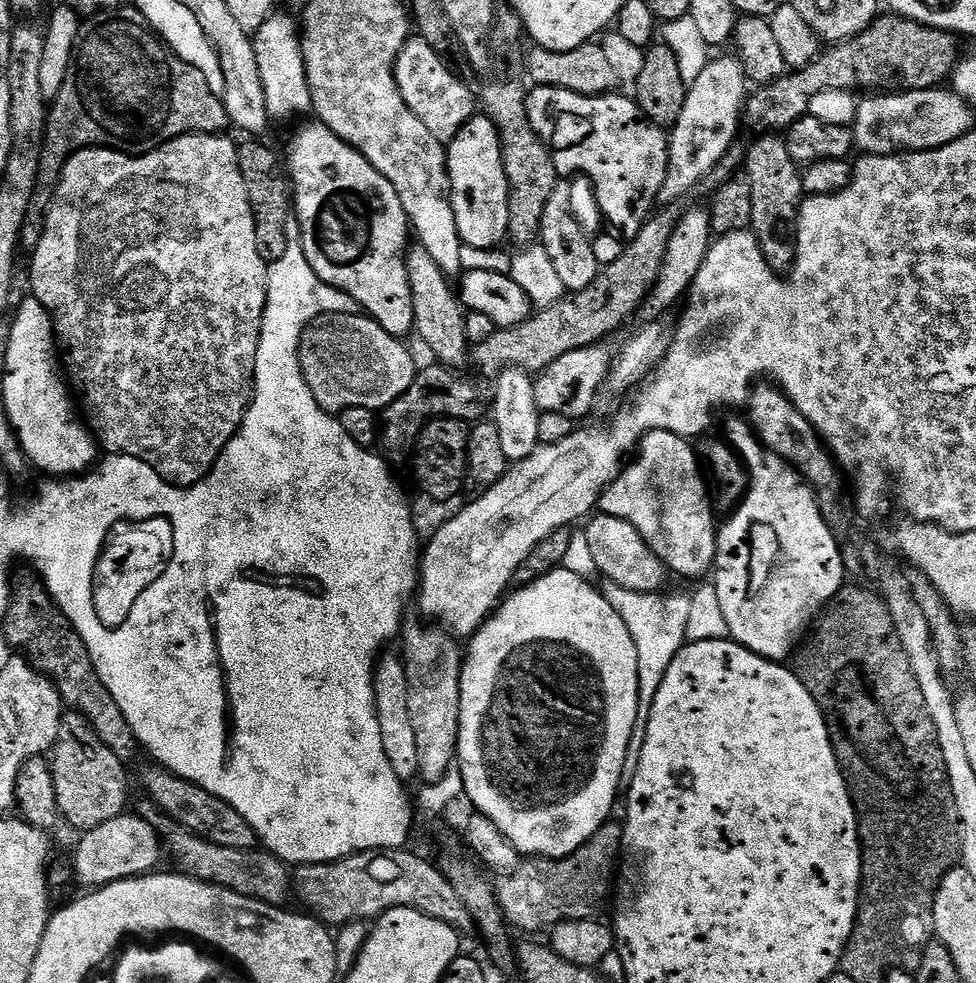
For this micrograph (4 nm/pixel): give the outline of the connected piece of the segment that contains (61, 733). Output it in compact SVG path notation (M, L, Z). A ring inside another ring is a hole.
M76 710L60 721L56 745L50 753L54 794L59 815L79 830L102 826L110 818L125 815L128 804L128 776L123 764L98 738L91 725Z

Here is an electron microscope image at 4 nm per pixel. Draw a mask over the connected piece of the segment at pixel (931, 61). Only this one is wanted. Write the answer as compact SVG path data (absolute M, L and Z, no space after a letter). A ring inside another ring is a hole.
M895 14L877 15L874 23L866 30L862 30L850 40L829 47L832 49L825 56L824 53L817 55L816 59L805 68L789 71L773 84L759 85L746 101L747 123L748 120L752 124L760 123L764 130L772 134L786 130L794 122L798 122L802 117L808 115L810 100L824 90L846 90L855 93L856 88L872 88L868 90L901 88L913 92L943 85L954 71L954 61L957 59L956 43L958 43L957 37L951 32L940 32L937 28L925 28Z

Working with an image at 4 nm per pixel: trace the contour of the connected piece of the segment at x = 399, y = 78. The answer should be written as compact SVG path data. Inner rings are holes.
M409 38L402 46L396 59L396 81L406 106L410 106L426 130L442 142L451 142L459 136L468 121L477 115L478 100L474 92L463 84L460 76L450 74L448 65L443 64L438 54L434 54L434 50L430 50L422 39Z

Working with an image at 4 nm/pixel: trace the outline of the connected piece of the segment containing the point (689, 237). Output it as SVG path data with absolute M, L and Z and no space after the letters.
M701 206L701 208L692 208L689 212L685 211L674 226L674 234L666 246L666 258L662 270L656 276L656 281L652 283L648 295L644 297L642 316L645 316L645 321L659 321L661 319L659 316L667 308L676 303L679 305L687 297L694 278L700 275L702 262L713 243L714 233L710 226L707 207Z

